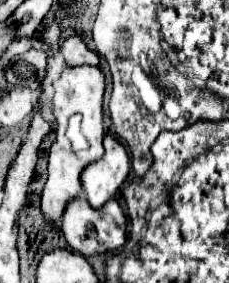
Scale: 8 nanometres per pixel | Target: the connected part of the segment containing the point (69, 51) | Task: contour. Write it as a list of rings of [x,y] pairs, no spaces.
[[[71,35],[61,43],[61,53],[67,65],[99,65],[99,57],[79,35]]]

